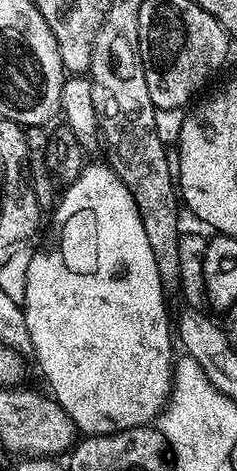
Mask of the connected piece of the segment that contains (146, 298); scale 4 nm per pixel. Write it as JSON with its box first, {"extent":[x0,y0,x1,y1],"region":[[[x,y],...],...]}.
{"extent":[21,166,173,436],"region":[[[84,166],[83,172],[75,178],[74,183],[66,184],[65,190],[58,200],[53,211],[55,220],[47,231],[47,240],[38,248],[32,250],[29,261],[29,273],[25,281],[25,297],[21,304],[23,316],[29,325],[29,337],[31,338],[31,351],[47,378],[50,394],[59,402],[61,409],[69,413],[69,417],[75,423],[76,428],[84,436],[88,435],[112,435],[125,429],[142,427],[150,424],[163,410],[167,396],[171,393],[171,372],[173,370],[173,354],[171,355],[171,339],[173,343],[173,323],[167,320],[167,303],[162,287],[161,277],[158,276],[157,263],[153,252],[149,247],[148,238],[145,237],[141,216],[130,196],[129,189],[114,174],[110,166],[91,167]]]}

